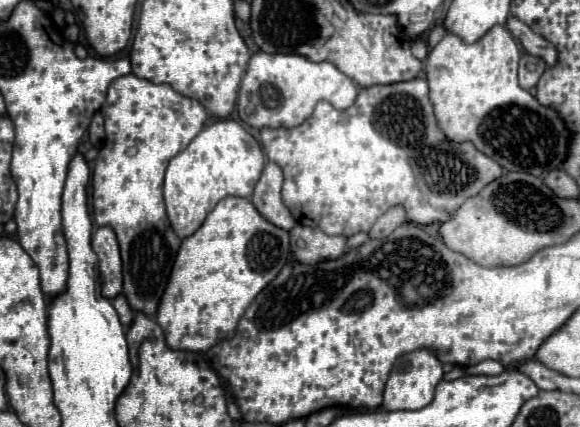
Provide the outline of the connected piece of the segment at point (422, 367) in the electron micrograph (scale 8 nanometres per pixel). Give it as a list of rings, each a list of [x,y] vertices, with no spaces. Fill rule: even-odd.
[[[417,349],[407,355],[401,355],[397,363],[391,369],[385,397],[383,397],[383,409],[397,411],[397,409],[423,409],[433,401],[435,385],[443,379],[443,365],[437,359],[437,355],[431,349]]]

